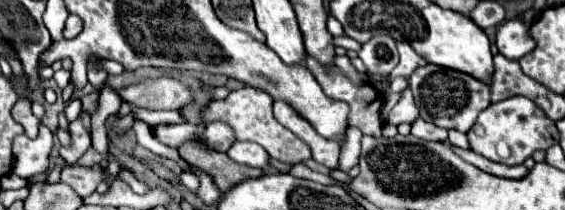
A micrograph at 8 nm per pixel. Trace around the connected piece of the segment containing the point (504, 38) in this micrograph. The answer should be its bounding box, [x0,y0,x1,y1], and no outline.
[495,18,535,60]

